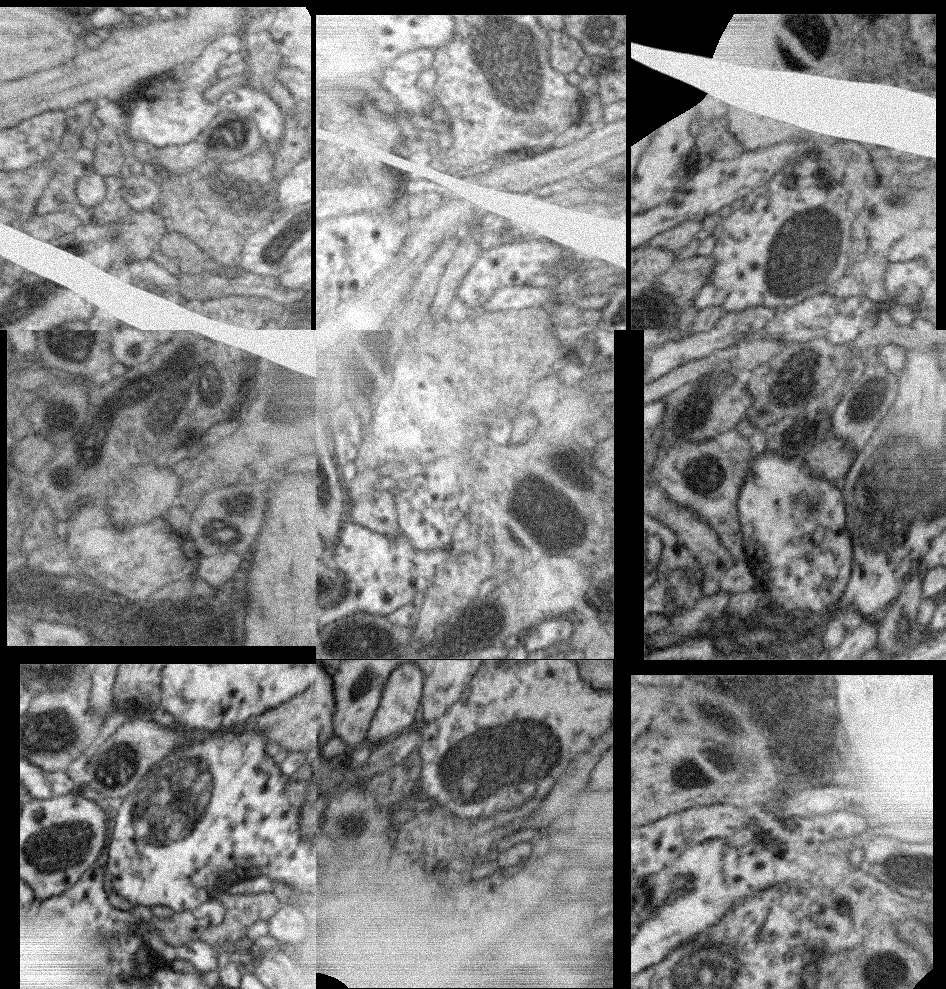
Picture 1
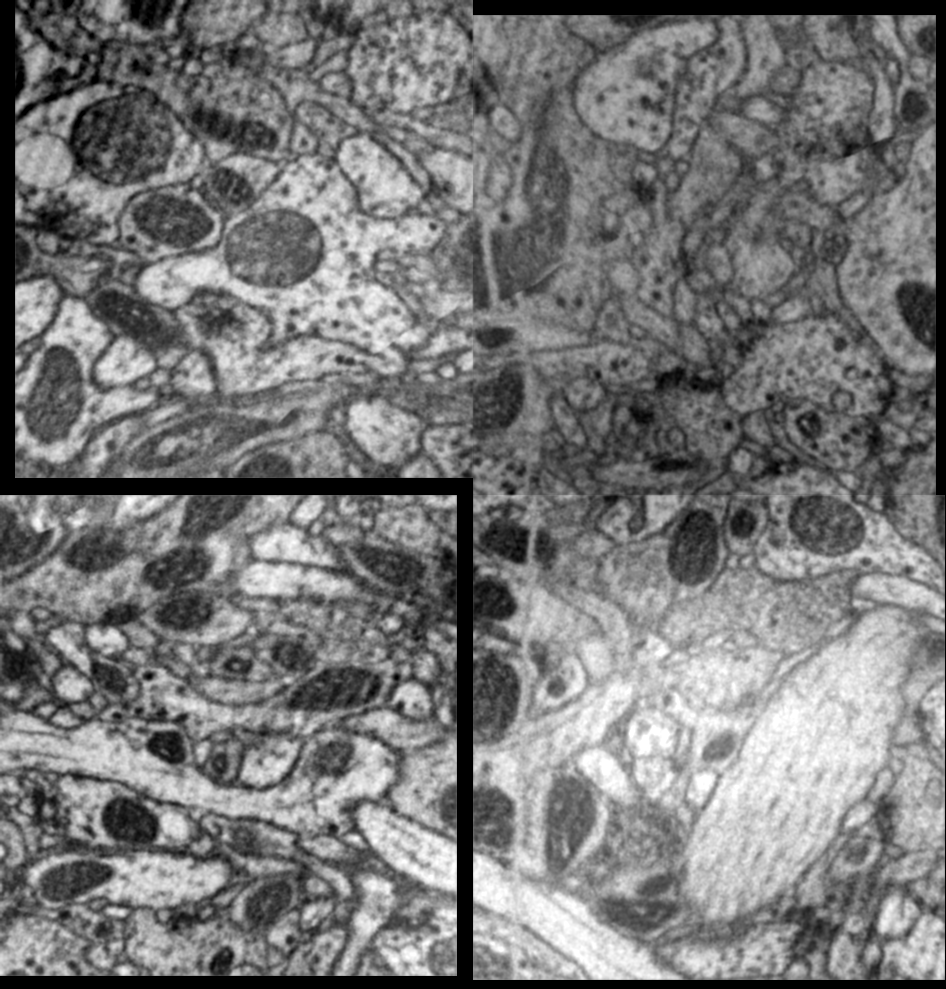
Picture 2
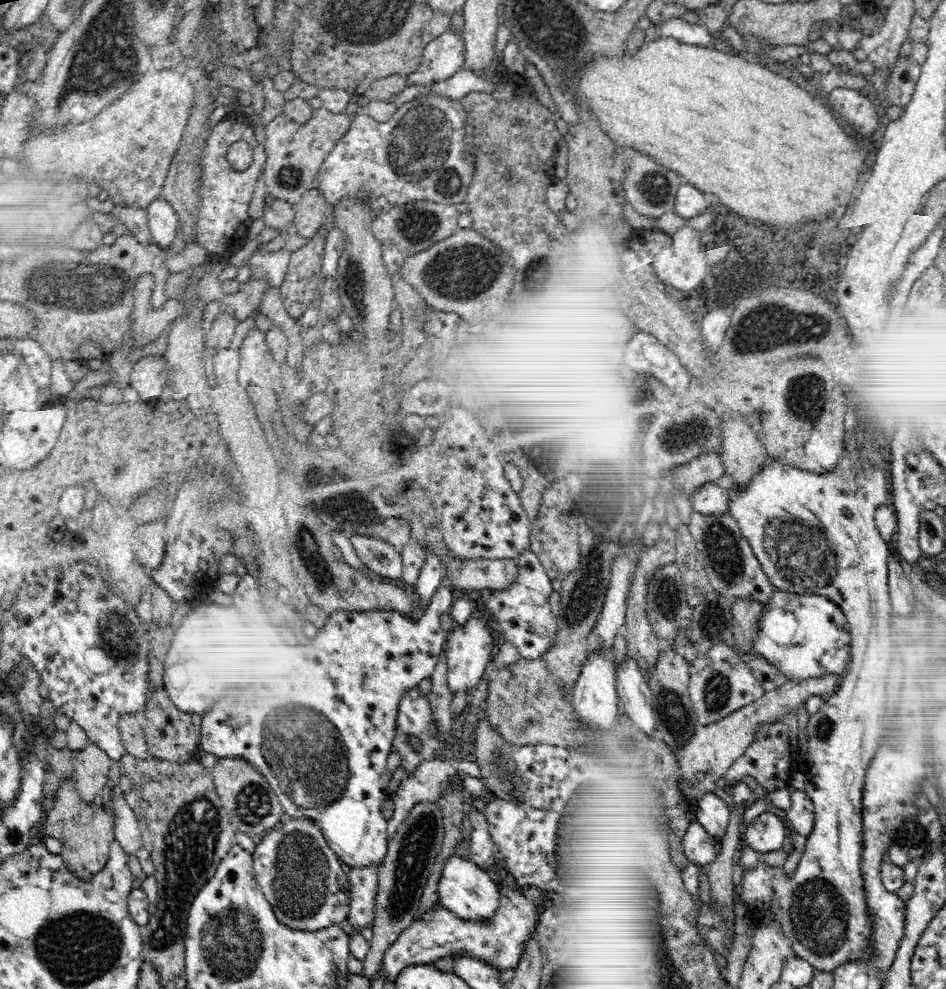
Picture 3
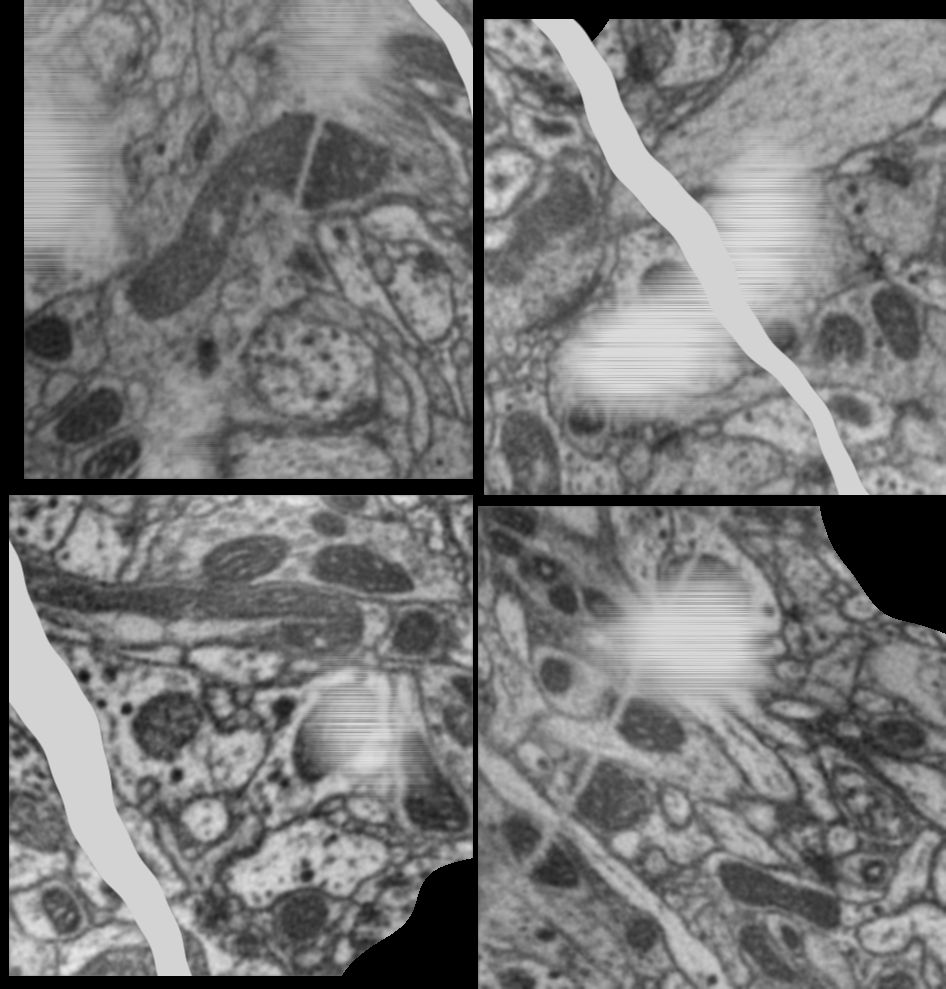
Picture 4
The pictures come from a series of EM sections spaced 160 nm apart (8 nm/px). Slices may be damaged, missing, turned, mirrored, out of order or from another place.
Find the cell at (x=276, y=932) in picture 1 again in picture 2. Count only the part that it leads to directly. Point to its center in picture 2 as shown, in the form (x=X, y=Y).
(x=388, y=435)

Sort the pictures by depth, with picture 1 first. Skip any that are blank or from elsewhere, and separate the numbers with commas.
1, 3, 2, 4

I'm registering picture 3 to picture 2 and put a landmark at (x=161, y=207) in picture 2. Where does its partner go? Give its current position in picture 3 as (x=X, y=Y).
(x=291, y=880)

